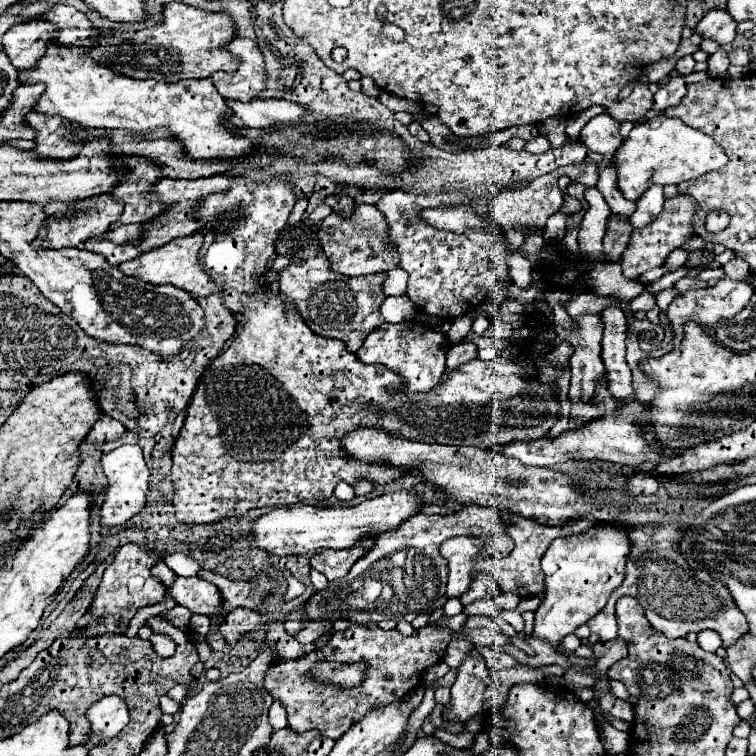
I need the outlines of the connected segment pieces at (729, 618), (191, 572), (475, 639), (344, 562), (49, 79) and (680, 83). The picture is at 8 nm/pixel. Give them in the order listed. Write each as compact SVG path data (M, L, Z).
M664 523L658 529L632 529L630 541L632 551L626 565L624 583L612 593L606 607L588 621L592 633L598 633L602 641L610 641L618 636L618 625L615 615L616 601L624 595L634 597L642 609L654 631L664 633L668 639L686 637L688 633L700 633L704 629L712 629L722 637L722 647L728 649L748 631L748 623L732 603L728 589L714 581L708 571L692 571L688 563L680 555L676 555L676 545L682 539L682 531L674 523Z
M164 553L162 559L180 577L194 577L200 571L200 565L184 553Z
M468 617L468 623L464 627L464 633L472 645L482 647L482 645L508 645L508 637L498 629L496 621L492 617Z
M362 545L352 547L352 549L340 549L340 551L332 551L332 549L324 549L312 555L310 559L310 567L318 569L322 575L326 575L328 581L334 579L342 579L350 567L362 559L366 555L368 549L364 549Z
M48 45L44 59L40 59L38 67L32 71L20 71L20 83L44 83L46 91L36 103L36 111L44 115L60 115L72 123L82 127L98 127L98 129L126 129L132 133L144 133L156 127L168 127L174 137L186 147L188 155L194 159L240 159L248 155L248 139L240 139L240 135L232 135L234 127L224 123L224 115L228 115L228 107L224 97L216 91L210 79L186 79L178 83L164 81L136 81L124 75L116 75L112 69L96 63L86 51L78 47L64 45Z
M670 77L668 83L654 93L652 109L654 111L664 111L668 107L676 107L682 101L684 95L686 95L686 81L684 81L684 77Z

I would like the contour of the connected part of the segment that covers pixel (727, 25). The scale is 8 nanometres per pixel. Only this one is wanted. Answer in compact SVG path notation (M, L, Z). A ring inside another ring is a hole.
M710 11L694 29L702 39L712 39L718 45L728 45L734 41L736 37L736 21L732 17L728 17L728 11Z

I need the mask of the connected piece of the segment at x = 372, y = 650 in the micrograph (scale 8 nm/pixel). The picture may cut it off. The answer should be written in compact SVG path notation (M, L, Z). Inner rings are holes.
M364 623L364 625L352 625L346 631L336 631L330 639L330 643L324 649L312 651L300 659L292 659L292 661L284 661L284 663L274 663L270 665L270 669L266 671L266 679L264 679L264 687L268 689L268 693L274 699L280 699L282 705L286 707L288 713L288 727L296 733L304 733L308 729L318 729L322 737L330 737L330 739L340 739L356 721L360 721L370 709L382 707L392 703L394 699L404 697L406 693L410 693L416 687L418 677L432 665L436 665L438 661L442 661L446 647L452 639L452 633L448 627L440 627L438 623L428 623L426 627L418 629L418 635L402 635L396 629L394 631L384 631L380 629L376 623ZM316 661L338 661L338 663L366 663L368 671L364 675L364 683L360 683L360 687L340 687L340 685L332 685L332 683L322 683L318 681L314 675L308 677L308 673L312 671Z

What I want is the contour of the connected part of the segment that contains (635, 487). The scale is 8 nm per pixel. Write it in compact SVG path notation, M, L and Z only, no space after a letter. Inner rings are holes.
M636 473L634 477L628 479L628 493L630 495L654 495L660 487L660 481L650 477L648 473Z

